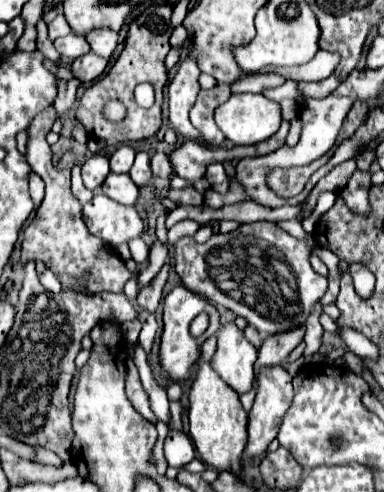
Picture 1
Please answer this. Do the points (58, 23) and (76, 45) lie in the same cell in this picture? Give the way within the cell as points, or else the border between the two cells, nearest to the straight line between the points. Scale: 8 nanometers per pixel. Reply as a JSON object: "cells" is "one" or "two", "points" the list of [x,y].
{"cells":"two","points":[[53,41],[56,41],[59,37],[67,36],[71,31]]}

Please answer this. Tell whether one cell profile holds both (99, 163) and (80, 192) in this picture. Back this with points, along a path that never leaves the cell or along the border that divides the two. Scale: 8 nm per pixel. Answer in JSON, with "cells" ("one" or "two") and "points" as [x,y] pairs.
{"cells":"two","points":[[80,163],[81,175],[84,180],[84,186],[86,186],[88,190],[91,190],[95,193]]}

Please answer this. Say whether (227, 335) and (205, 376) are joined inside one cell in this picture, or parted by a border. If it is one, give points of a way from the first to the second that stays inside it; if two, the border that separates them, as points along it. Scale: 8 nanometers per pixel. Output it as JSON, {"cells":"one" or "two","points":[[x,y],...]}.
{"cells":"two","points":[[215,335],[217,338],[217,350],[212,360],[212,368],[214,368],[226,384],[235,388],[236,392],[240,395]]}

